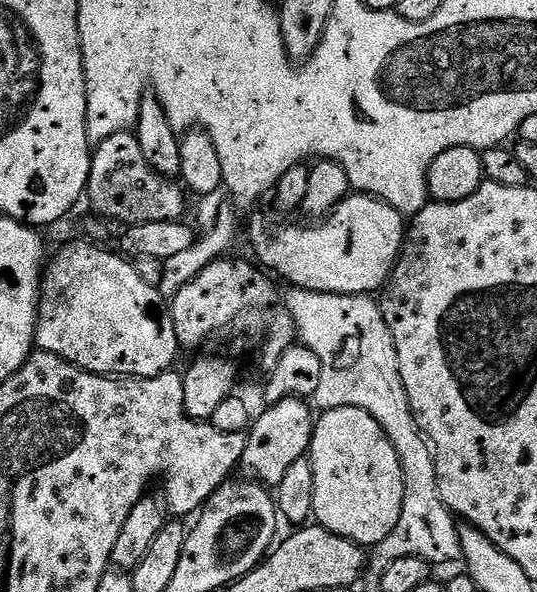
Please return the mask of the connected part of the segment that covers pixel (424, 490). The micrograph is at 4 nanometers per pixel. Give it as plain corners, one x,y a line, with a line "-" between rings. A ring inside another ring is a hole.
301,289
294,293
295,298
288,300
287,308
295,321
298,341
317,352
317,360
321,360
321,384
317,384
314,405
319,405
320,411
352,406
369,412
369,416
381,424
401,460
401,476
405,484
401,520
397,520
397,528
374,547
373,558
375,554
383,568
405,556
423,558
429,564
458,563
463,553
457,518
441,500
435,452
415,423
407,393
399,381
397,348
383,322
378,301
366,294
322,294

